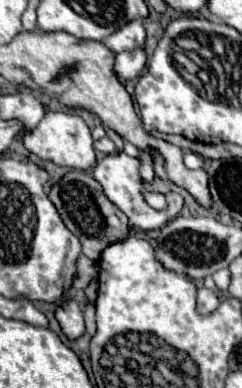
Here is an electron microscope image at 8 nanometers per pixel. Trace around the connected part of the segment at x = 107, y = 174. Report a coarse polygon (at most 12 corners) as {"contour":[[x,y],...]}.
{"contour":[[105,156],[93,178],[139,230],[161,228],[181,213],[178,193],[157,211],[144,199],[139,158]]}

